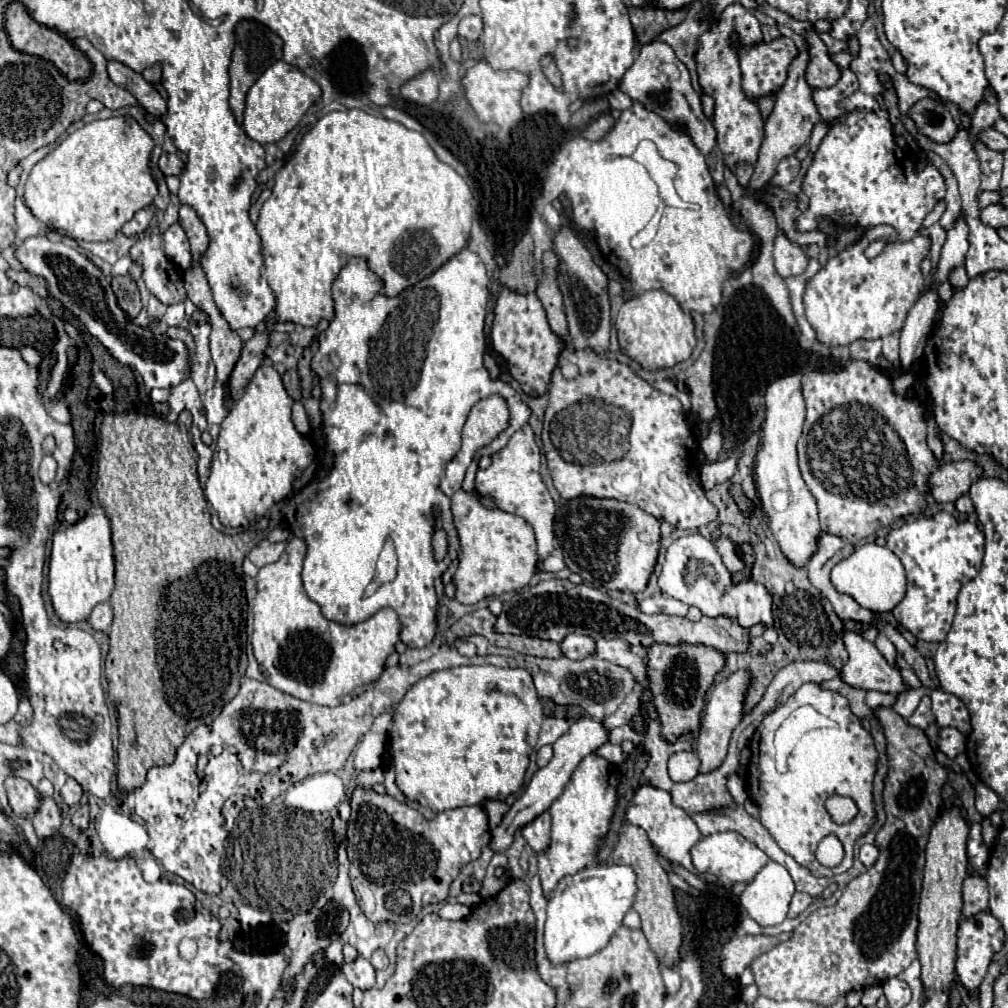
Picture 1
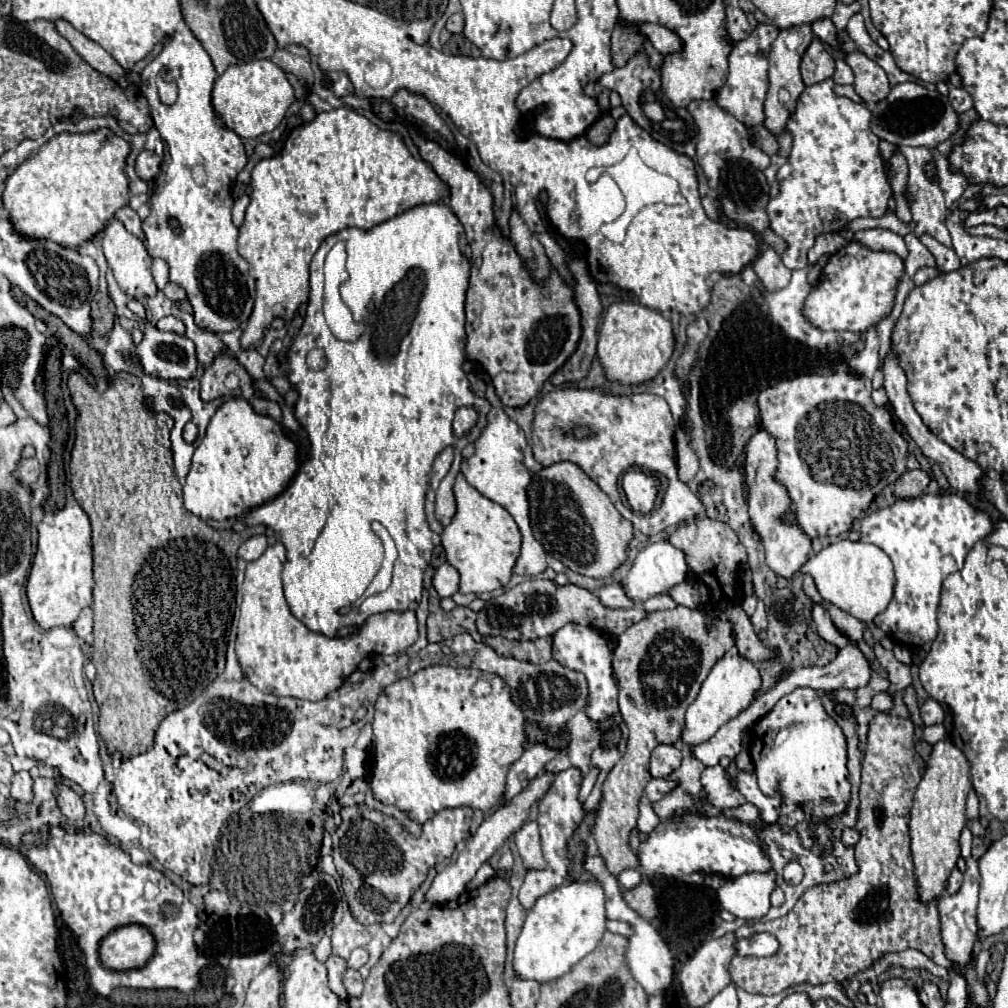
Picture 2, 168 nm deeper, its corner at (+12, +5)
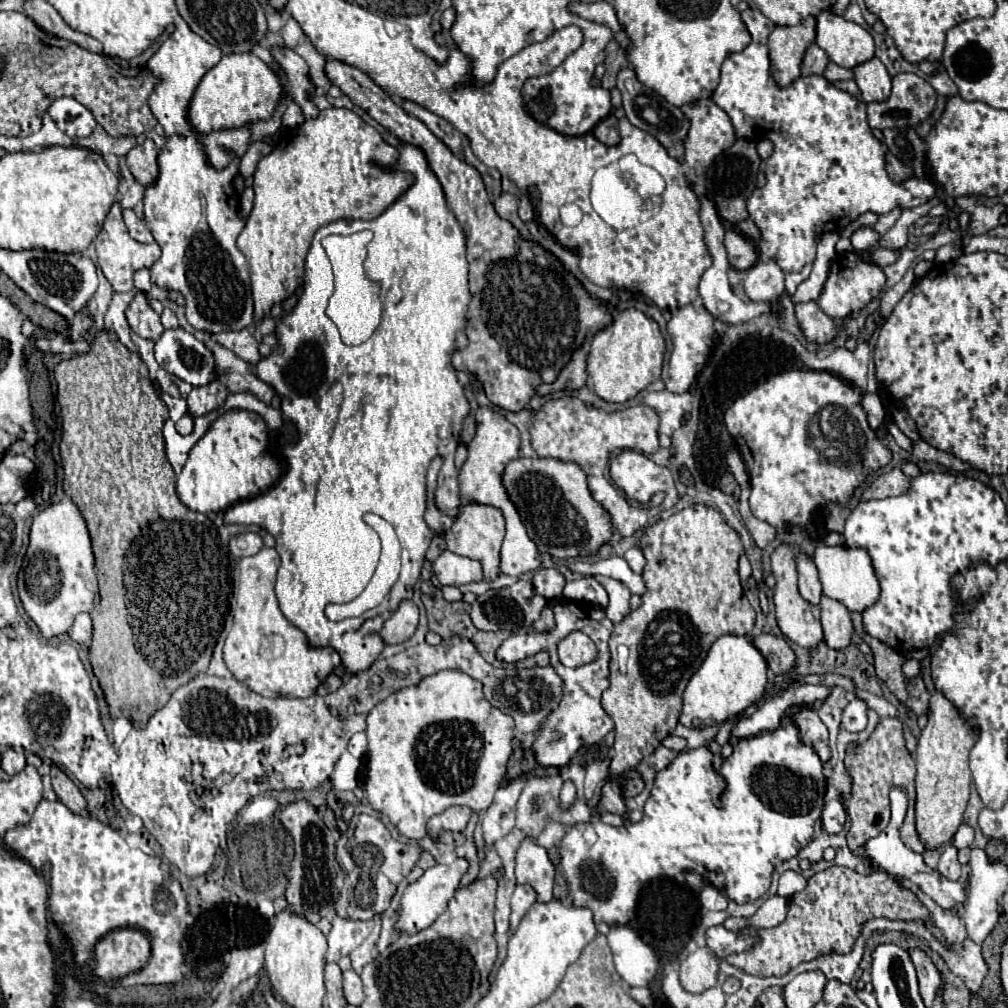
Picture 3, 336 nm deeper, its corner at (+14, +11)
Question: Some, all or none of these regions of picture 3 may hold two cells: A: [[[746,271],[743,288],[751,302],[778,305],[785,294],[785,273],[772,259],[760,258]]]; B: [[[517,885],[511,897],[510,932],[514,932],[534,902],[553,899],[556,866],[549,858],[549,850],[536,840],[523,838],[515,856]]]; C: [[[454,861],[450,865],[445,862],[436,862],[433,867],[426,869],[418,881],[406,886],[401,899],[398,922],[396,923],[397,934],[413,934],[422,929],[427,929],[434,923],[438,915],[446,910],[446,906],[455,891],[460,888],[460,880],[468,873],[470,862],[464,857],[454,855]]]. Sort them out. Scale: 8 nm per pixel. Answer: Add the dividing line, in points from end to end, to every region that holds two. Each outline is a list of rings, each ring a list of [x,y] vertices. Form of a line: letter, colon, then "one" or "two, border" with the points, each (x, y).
A: one
B: two, border (518, 884), (528, 883), (534, 889), (537, 899)
C: one

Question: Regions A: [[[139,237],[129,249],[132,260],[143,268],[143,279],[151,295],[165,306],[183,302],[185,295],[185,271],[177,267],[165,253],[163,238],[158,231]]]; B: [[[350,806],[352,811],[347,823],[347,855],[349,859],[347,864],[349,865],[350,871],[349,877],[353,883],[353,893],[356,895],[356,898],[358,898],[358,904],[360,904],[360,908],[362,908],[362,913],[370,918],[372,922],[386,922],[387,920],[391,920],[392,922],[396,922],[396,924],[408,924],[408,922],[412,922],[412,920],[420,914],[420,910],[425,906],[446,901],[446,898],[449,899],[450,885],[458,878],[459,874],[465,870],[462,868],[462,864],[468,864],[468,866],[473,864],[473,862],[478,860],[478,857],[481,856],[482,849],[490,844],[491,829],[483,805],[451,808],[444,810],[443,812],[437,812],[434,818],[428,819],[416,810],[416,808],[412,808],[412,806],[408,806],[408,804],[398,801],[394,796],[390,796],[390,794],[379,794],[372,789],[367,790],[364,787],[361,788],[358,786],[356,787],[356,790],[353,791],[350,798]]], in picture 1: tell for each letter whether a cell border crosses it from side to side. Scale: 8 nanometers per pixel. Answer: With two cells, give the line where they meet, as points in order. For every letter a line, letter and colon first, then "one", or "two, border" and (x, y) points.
A: one
B: one

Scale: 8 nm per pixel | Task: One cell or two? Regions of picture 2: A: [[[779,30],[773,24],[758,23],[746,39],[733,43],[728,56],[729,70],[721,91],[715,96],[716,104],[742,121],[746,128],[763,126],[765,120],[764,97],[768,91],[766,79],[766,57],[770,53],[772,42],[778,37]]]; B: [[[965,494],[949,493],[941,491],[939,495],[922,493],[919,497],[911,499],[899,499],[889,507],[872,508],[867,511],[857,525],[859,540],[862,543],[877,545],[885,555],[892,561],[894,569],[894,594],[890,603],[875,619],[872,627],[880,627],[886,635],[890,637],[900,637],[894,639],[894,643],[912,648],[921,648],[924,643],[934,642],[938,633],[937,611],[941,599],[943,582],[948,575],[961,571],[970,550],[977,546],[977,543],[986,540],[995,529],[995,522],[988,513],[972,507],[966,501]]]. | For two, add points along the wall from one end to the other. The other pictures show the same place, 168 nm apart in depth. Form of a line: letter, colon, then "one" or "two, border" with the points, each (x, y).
A: one
B: one

